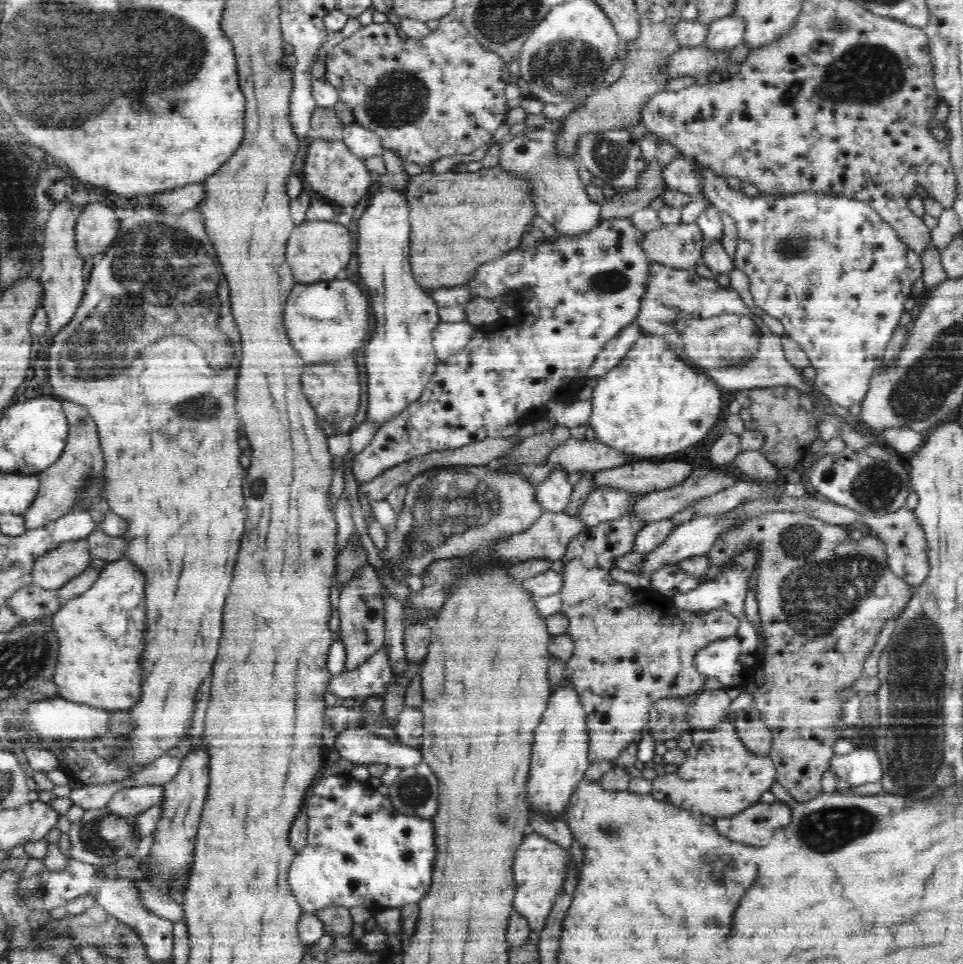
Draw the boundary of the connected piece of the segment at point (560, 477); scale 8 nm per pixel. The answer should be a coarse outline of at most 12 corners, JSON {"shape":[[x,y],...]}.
{"shape":[[555,471],[536,485],[544,512],[566,508],[574,486]]}

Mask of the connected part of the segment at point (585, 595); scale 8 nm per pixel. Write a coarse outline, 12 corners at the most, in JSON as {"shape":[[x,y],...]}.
{"shape":[[646,519],[586,527],[562,612],[589,762],[614,760],[659,698],[703,690],[694,656],[737,633],[617,582]]}

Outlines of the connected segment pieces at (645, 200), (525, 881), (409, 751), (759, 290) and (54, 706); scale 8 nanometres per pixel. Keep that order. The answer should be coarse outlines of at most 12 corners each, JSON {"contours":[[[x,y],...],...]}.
{"contours":[[[652,159],[635,189],[601,206],[602,220],[629,217],[666,191],[664,165]],[[527,834],[515,854],[513,908],[540,932],[571,853]],[[354,729],[335,748],[355,764],[402,770],[423,761],[417,747]],[[704,168],[735,267],[862,403],[923,276],[867,203],[749,197]],[[62,697],[30,706],[44,742],[89,742],[110,715]]]}

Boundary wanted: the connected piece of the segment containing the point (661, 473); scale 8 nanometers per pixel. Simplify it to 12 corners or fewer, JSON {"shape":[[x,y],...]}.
{"shape":[[682,461],[598,471],[596,488],[611,485],[646,495],[684,482]]}

